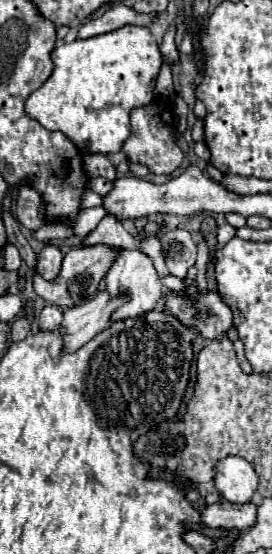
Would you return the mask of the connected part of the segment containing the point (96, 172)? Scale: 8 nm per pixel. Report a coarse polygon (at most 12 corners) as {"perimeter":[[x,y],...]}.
{"perimeter":[[102,154],[84,156],[90,178],[116,180],[114,164]]}

